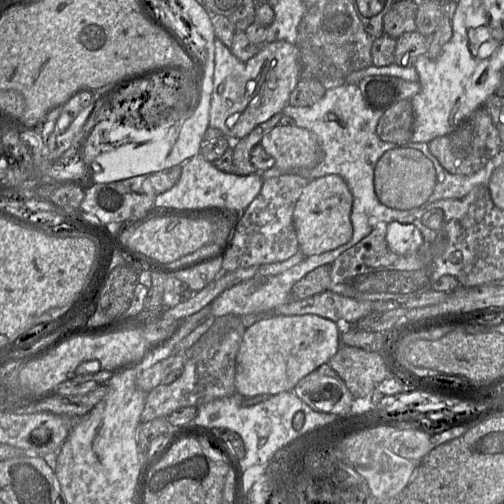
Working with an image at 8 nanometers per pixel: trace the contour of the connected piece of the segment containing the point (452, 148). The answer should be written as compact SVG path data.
M485 107L478 108L451 133L436 137L428 144L440 164L448 172L458 175L472 175L478 172L502 150L500 135Z

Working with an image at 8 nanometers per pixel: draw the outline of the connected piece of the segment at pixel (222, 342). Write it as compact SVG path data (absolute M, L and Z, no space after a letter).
M235 329L223 334L209 347L205 347L184 365L183 373L170 384L160 384L147 395L141 422L167 417L171 413L193 405L201 405L236 393L236 356L246 329Z

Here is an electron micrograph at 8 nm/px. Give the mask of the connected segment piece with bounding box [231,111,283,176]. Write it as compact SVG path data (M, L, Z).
M282 111L273 115L267 121L255 127L247 136L237 141L232 141L234 151L233 164L234 173L240 176L247 176L254 173L259 173L258 169L251 161L251 152L253 148L261 142L265 133L279 124Z

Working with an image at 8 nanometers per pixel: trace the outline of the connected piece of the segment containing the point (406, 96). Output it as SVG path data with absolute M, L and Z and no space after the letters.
M389 75L367 76L358 87L368 107L378 113L384 113L402 100L411 100L421 90L419 81Z

